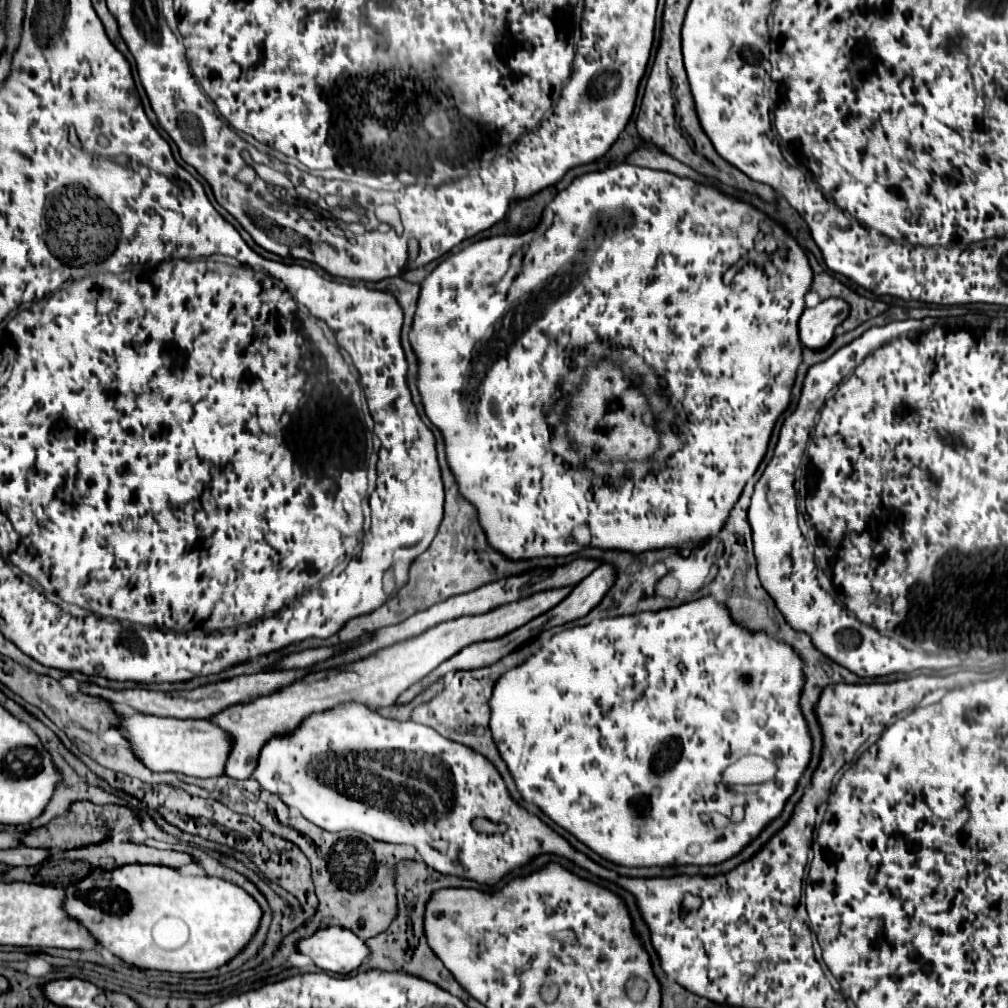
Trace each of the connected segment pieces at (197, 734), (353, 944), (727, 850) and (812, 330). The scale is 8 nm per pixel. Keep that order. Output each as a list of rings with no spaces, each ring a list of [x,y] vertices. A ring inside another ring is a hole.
[[[118,712],[120,728],[130,736],[130,748],[134,754],[154,772],[180,772],[196,778],[224,776],[224,758],[228,758],[228,738],[220,726],[212,726],[208,720],[178,720],[158,718],[148,714]]]
[[[338,926],[322,928],[316,934],[302,938],[296,942],[296,948],[300,954],[310,956],[316,968],[334,974],[350,974],[368,958],[364,940]]]
[[[708,596],[660,612],[640,612],[632,616],[604,618],[598,622],[590,622],[588,626],[576,626],[572,630],[564,630],[552,636],[550,642],[540,652],[530,656],[524,664],[512,668],[496,682],[490,700],[490,708],[492,708],[490,730],[504,762],[508,764],[508,770],[516,780],[522,798],[536,804],[558,826],[566,828],[570,834],[574,834],[594,852],[598,852],[602,858],[628,868],[652,866],[652,864],[720,864],[726,858],[738,854],[754,836],[762,832],[762,828],[772,818],[776,818],[782,812],[784,802],[796,790],[798,778],[802,776],[802,772],[810,762],[810,750],[812,750],[810,734],[798,706],[802,684],[804,684],[802,662],[788,644],[782,644],[766,634],[752,634],[748,628],[742,628],[740,624],[732,622],[728,610],[722,604],[716,604],[712,596]],[[746,754],[758,754],[762,758],[772,760],[779,771],[776,770],[778,776],[768,782],[762,782],[762,786],[760,784],[752,784],[746,788],[740,786],[738,792],[742,792],[743,797],[742,801],[739,801],[737,794],[729,793],[722,784],[722,772],[728,768],[728,764],[736,762]],[[718,796],[730,799],[730,802],[727,801],[728,818],[732,814],[733,807],[739,803],[744,806],[744,818],[740,822],[728,822],[722,828],[714,826],[712,822],[704,822],[700,816],[704,816],[706,806],[723,805],[723,799],[718,799]]]
[[[828,298],[814,308],[806,308],[800,316],[802,344],[814,350],[828,346],[844,318],[848,318],[848,304],[842,298]]]

